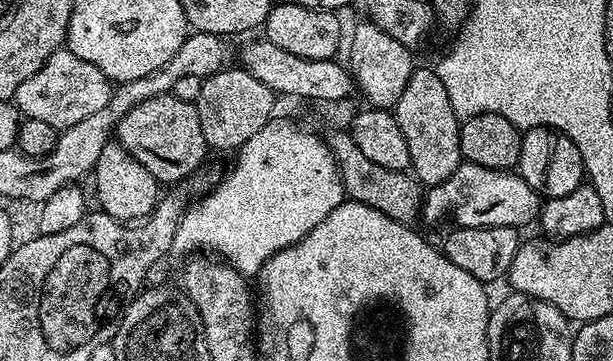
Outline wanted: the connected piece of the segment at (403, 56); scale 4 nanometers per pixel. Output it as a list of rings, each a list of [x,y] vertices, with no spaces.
[[[360,21],[353,29],[352,40],[349,43],[347,40],[346,43],[346,51],[347,47],[346,66],[352,73],[355,90],[364,94],[365,104],[381,109],[395,108],[398,97],[402,97],[402,89],[406,89],[406,81],[410,81],[414,70],[413,48],[402,45],[402,41],[394,41],[390,33],[367,21]]]

